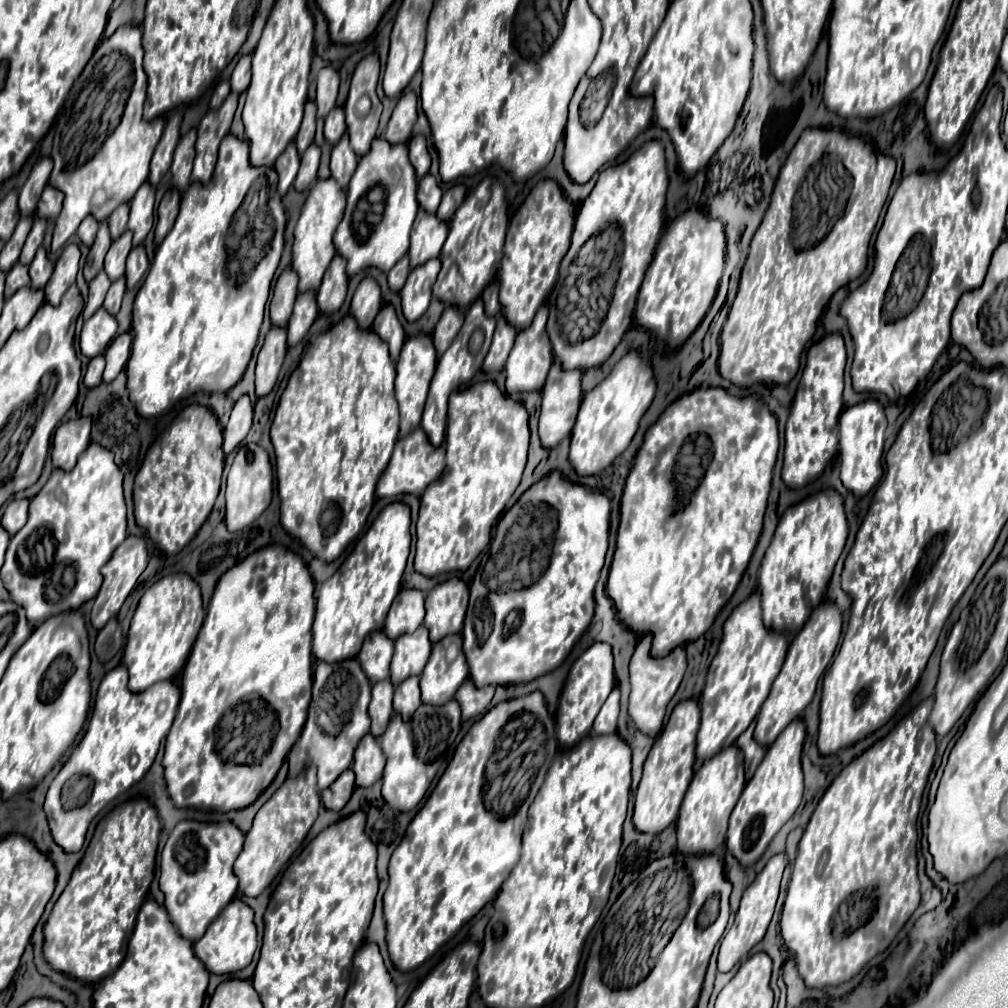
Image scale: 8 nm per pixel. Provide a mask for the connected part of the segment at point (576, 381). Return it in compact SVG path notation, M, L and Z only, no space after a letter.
M554 361L554 365L548 373L546 385L542 389L542 413L540 413L540 441L542 441L542 447L554 449L564 437L570 435L570 431L576 423L580 401L582 401L580 379L582 379L582 371L564 371L560 367L560 363Z

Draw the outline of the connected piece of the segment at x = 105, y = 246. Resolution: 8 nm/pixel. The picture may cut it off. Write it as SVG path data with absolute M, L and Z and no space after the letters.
M102 221L100 223L100 229L98 229L98 235L96 235L96 241L86 257L86 265L84 265L84 279L90 283L100 271L102 271L102 265L104 265L104 257L110 249L110 233L108 233L108 223Z

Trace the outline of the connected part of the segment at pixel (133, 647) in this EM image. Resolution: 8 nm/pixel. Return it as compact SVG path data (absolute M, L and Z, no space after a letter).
M186 573L168 575L158 583L154 583L142 595L128 631L124 663L130 671L130 691L142 693L158 681L174 679L186 665L188 651L196 641L202 621L204 621L204 607L200 587L190 575Z

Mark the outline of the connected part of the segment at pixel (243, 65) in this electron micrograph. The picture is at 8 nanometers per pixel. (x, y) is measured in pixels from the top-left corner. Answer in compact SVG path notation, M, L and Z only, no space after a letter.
M250 55L240 57L240 61L230 77L230 85L232 85L232 91L236 95L240 95L248 89L248 85L250 85Z

